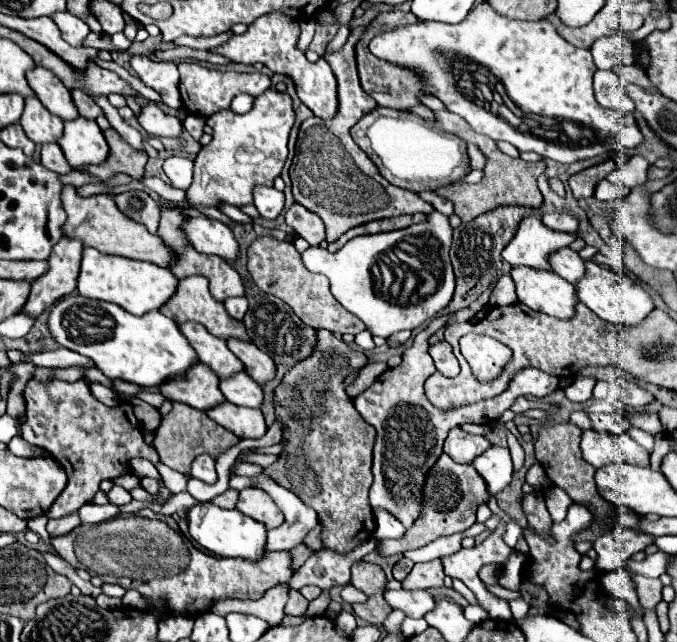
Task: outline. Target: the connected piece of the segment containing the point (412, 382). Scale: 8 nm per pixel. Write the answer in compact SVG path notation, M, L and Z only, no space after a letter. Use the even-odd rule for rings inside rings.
M419 335L413 339L413 345L405 349L403 363L395 369L387 369L371 389L355 397L355 407L371 425L377 429L377 441L373 449L373 485L369 491L369 503L371 507L381 507L389 511L393 517L397 517L407 529L421 517L423 507L423 487L427 481L427 475L431 467L437 463L439 455L443 453L443 441L447 433L463 423L481 423L489 425L493 423L503 411L507 411L517 397L521 395L533 395L533 397L547 397L553 391L559 389L559 379L551 377L539 369L523 369L523 373L515 375L511 381L511 389L507 393L501 393L499 397L479 401L475 405L467 405L461 409L453 409L443 413L441 409L435 409L427 395L425 395L425 381L429 375L433 375L437 369L433 365L433 359L427 351L427 339L425 335Z

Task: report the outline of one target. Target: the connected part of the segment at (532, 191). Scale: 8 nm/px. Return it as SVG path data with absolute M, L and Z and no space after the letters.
M435 111L435 119L437 119L437 125L443 127L447 133L455 133L455 135L463 137L465 141L479 145L479 149L489 159L487 165L485 165L485 179L481 183L477 183L477 185L471 185L471 183L455 183L455 185L445 185L443 189L437 189L439 195L443 195L449 201L453 201L455 213L459 215L459 219L463 223L469 223L475 217L479 217L483 213L489 213L489 211L493 211L497 207L503 207L503 205L521 205L521 207L535 207L535 209L539 209L543 205L541 191L537 189L537 177L545 171L545 167L547 167L545 161L527 163L523 159L513 159L513 157L501 153L491 137L481 135L481 133L475 133L471 129L471 125L463 117L459 117L455 113Z

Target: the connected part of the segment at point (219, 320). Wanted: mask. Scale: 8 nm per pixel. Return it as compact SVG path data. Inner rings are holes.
M185 277L185 279L181 279L175 297L171 297L171 301L167 301L167 305L163 305L161 313L167 315L169 319L173 319L173 321L179 323L179 325L185 323L185 321L201 323L201 325L205 325L215 337L221 337L221 339L233 337L233 339L241 339L241 341L251 341L249 335L247 335L245 325L243 325L241 321L233 319L233 317L227 313L225 305L219 303L219 301L215 301L215 299L211 297L209 285L207 285L207 279L205 279L205 277Z

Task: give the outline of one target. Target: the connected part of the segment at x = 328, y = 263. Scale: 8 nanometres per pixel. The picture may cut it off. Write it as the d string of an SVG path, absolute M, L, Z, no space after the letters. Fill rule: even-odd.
M433 211L423 223L413 223L397 231L355 237L335 253L329 253L319 245L311 245L301 253L301 261L311 273L321 273L329 279L335 299L349 313L357 315L367 325L371 335L387 339L403 329L417 329L447 307L455 289L455 275L449 261L451 243L453 237L449 219L439 211ZM375 265L379 265L379 273L385 275L409 273L409 287L407 279L405 287L397 289L397 293L391 285L391 279L383 279L383 285L379 287L373 279Z

